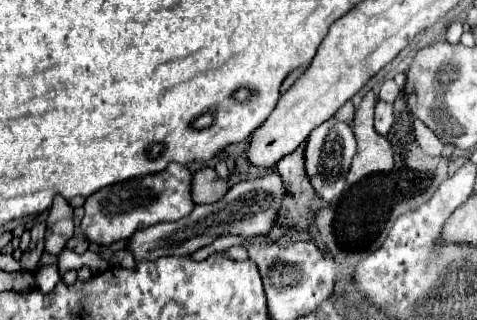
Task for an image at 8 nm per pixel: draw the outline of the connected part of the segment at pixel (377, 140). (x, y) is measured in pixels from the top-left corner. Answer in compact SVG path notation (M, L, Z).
M368 92L362 98L360 106L356 108L352 128L354 128L354 134L358 140L358 150L352 158L350 172L346 176L348 184L356 184L366 174L388 172L394 166L394 148L392 148L390 140L386 136L378 134L372 126L374 106L376 106L376 96L374 96L374 92Z

